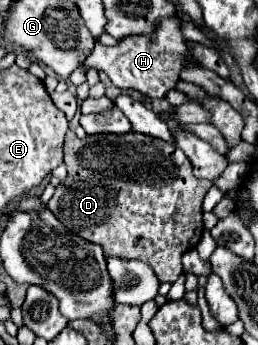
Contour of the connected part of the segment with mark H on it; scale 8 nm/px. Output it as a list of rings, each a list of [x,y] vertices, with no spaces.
[[[174,16],[174,20],[164,20],[158,26],[154,40],[146,40],[146,36],[130,36],[130,40],[120,40],[118,46],[102,46],[96,42],[92,54],[71,73],[69,78],[73,85],[79,86],[86,81],[86,69],[93,67],[104,70],[112,84],[122,90],[138,90],[146,96],[164,98],[164,94],[178,82],[184,54],[188,54],[186,38],[180,34],[180,18]]]

